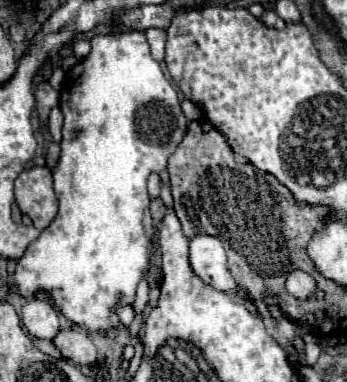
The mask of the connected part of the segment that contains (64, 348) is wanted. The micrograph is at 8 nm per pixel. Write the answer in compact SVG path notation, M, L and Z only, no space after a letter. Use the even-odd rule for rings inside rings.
M68 330L68 332L60 332L60 336L56 336L54 344L58 346L58 350L62 352L64 358L68 358L74 364L80 366L94 366L98 360L98 352L92 346L90 350L90 338L88 334L80 332L80 330ZM92 356L92 360L90 360Z

